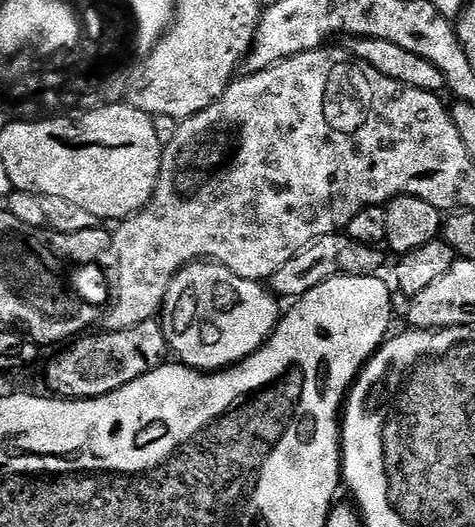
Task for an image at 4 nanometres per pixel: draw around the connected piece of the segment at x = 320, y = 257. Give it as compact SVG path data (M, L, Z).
M347 233L331 234L312 242L294 260L286 260L278 272L270 279L270 289L277 299L295 300L301 298L310 288L318 288L318 284L326 284L326 280L338 277L339 274L346 276L362 276L371 278L381 273L384 266L383 249L366 244L358 244L358 240L349 238Z

